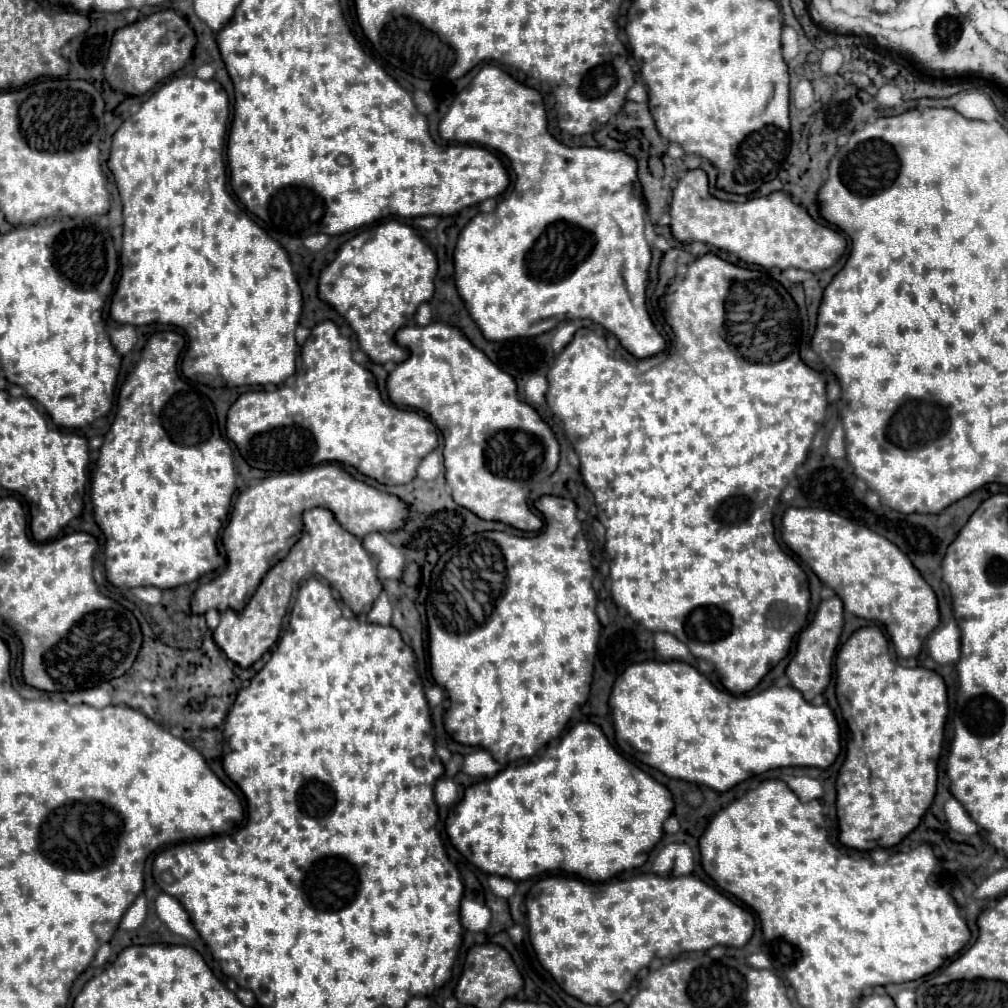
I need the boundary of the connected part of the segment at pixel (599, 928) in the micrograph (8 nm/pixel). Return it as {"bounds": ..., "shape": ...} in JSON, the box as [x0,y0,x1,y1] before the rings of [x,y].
{"bounds":[525,874,755,1006],"shape":[[[645,874],[629,882],[615,880],[603,886],[575,878],[553,876],[549,880],[537,882],[527,892],[525,902],[529,918],[529,940],[541,966],[557,982],[561,982],[561,988],[569,996],[585,1004],[599,1006],[609,1006],[619,1000],[621,992],[629,988],[637,972],[649,966],[653,958],[675,958],[681,952],[709,950],[717,944],[739,948],[747,944],[755,928],[751,912],[691,874],[679,878],[659,878],[655,874]]]}

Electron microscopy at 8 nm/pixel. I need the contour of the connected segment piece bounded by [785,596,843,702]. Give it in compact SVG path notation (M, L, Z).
M833 596L819 604L811 624L807 628L803 628L801 634L797 636L795 656L791 658L785 674L791 680L791 686L795 686L803 694L803 698L807 698L807 702L811 702L817 694L821 694L831 680L831 670L833 670L831 664L833 664L841 628L843 628L843 602L841 602L841 598Z

